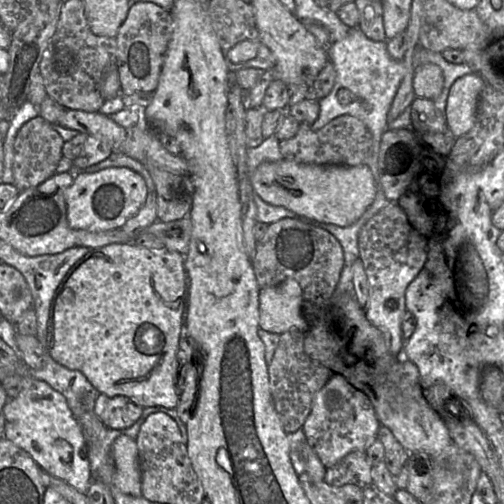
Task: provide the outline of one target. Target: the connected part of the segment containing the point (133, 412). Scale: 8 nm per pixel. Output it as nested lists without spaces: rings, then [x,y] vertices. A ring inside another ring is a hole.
[[[100,393],[95,400],[93,411],[106,427],[124,429],[140,418],[143,407],[125,396],[108,397]]]

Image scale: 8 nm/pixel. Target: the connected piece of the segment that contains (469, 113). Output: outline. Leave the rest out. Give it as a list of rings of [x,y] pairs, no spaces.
[[[476,73],[458,78],[450,88],[445,108],[445,119],[450,134],[458,138],[474,125],[478,99],[486,83]]]

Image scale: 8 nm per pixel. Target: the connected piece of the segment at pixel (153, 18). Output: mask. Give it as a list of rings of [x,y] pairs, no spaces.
[[[152,2],[131,3],[115,37],[120,93],[130,95],[155,91],[172,32],[173,18],[169,11]]]

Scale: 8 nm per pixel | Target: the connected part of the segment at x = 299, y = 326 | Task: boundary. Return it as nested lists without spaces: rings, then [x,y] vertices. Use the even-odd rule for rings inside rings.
[[[293,279],[260,289],[259,328],[273,334],[290,330],[306,333],[309,326],[301,314],[302,290]]]

